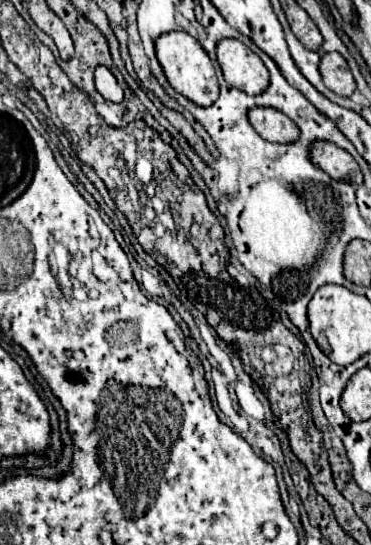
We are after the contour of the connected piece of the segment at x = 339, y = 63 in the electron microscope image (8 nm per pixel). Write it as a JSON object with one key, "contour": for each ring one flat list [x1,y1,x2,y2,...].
{"contour":[[323,53,321,57,321,77,325,85,341,97,351,97,355,91,355,79,347,61,339,53]]}

